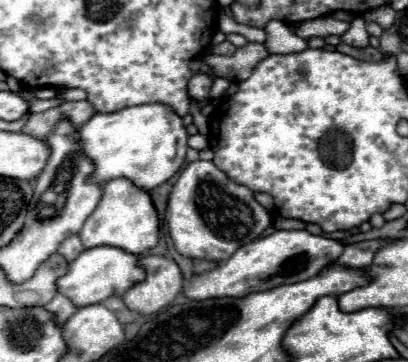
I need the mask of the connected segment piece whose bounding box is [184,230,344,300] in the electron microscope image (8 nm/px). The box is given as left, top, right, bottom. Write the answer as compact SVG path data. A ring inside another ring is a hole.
M276 230L270 236L238 248L214 270L190 280L190 284L184 288L184 294L192 300L204 300L208 296L246 296L248 292L274 288L276 284L294 284L316 276L322 268L340 258L342 252L344 244L338 240L314 236L308 230Z

